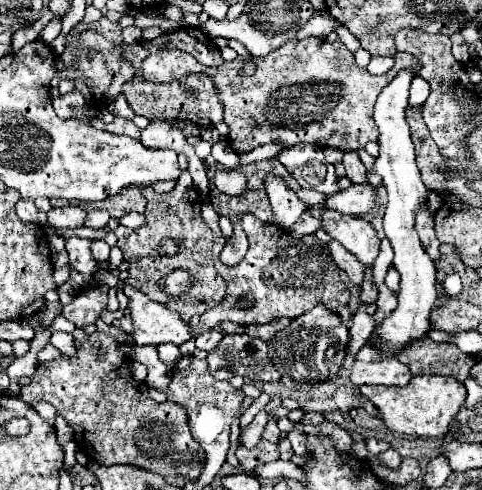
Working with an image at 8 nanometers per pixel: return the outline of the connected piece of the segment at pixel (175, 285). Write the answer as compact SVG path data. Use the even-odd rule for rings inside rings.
M173 272L167 278L163 278L163 286L171 296L177 296L177 294L185 292L189 288L189 284L191 284L189 274L185 274L185 272Z

